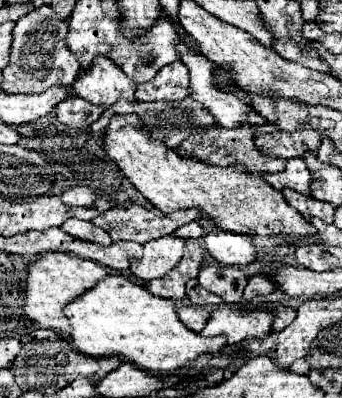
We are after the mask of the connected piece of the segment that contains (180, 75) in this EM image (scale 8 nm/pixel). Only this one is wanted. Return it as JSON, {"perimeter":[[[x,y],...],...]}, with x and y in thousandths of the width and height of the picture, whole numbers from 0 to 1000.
{"perimeter":[[[529,153],[500,158],[477,168],[447,204],[401,214],[395,249],[418,259],[442,259],[442,254],[523,259],[547,244],[547,209],[553,209],[547,168]]]}

